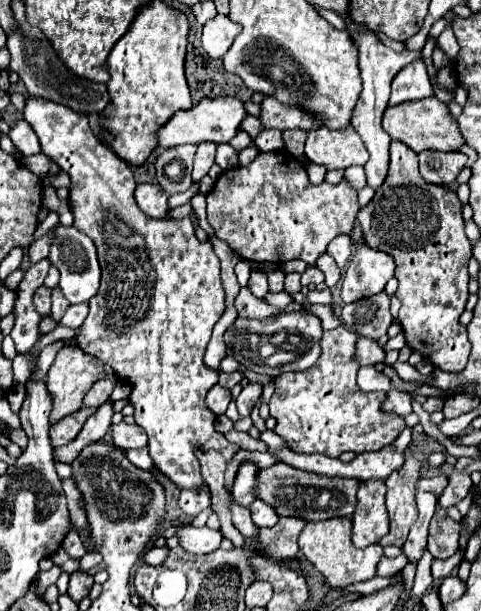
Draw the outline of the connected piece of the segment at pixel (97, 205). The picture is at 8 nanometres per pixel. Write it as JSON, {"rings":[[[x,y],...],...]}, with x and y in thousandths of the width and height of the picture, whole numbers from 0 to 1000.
{"rings":[[[60,157],[48,190],[52,190],[52,196],[73,209],[73,219],[81,223],[89,252],[98,252],[106,262],[114,262],[114,265],[123,268],[123,275],[148,288],[148,318],[143,318],[143,324],[148,324],[148,331],[152,331],[156,373],[164,373],[168,380],[177,380],[177,383],[198,396],[202,416],[206,416],[206,432],[210,432],[210,471],[206,471],[206,481],[202,481],[198,488],[189,488],[189,494],[185,494],[189,511],[185,511],[181,524],[177,524],[173,534],[168,534],[168,543],[164,543],[164,550],[160,550],[160,563],[164,563],[173,573],[185,573],[185,579],[198,579],[206,589],[222,592],[222,596],[243,609],[247,619],[264,622],[264,625],[277,632],[268,655],[272,655],[272,661],[281,664],[281,678],[277,678],[277,681],[281,681],[281,694],[293,697],[293,700],[306,707],[306,714],[310,714],[310,743],[314,743],[314,750],[318,750],[318,756],[322,756],[322,766],[326,766],[335,776],[343,776],[343,779],[347,779],[368,799],[376,799],[376,802],[418,802],[418,799],[426,795],[426,789],[422,789],[422,779],[418,779],[418,773],[414,773],[414,753],[410,753],[410,746],[405,746],[405,733],[410,733],[410,730],[435,730],[435,733],[459,740],[472,756],[480,756],[484,746],[497,740],[497,730],[493,730],[493,727],[476,723],[459,707],[447,704],[447,684],[451,684],[451,681],[447,681],[447,678],[430,668],[430,661],[426,661],[426,645],[430,645],[430,638],[435,638],[443,628],[451,628],[455,612],[451,612],[443,602],[426,599],[422,583],[426,583],[426,570],[430,570],[430,563],[435,563],[435,556],[439,556],[443,534],[447,534],[447,527],[459,520],[459,514],[464,514],[464,507],[468,507],[468,478],[464,478],[459,455],[455,455],[455,422],[451,422],[447,412],[443,412],[443,399],[439,399],[439,393],[418,396],[418,393],[405,386],[405,373],[401,373],[401,367],[397,367],[393,357],[376,357],[376,360],[318,360],[318,357],[306,357],[306,354],[289,344],[289,337],[285,337],[285,331],[281,331],[281,324],[277,324],[281,295],[277,295],[277,282],[272,282],[268,268],[256,265],[256,262],[247,262],[243,252],[235,252],[235,249],[189,216],[177,187],[156,183],[156,180],[148,180],[143,173],[131,173],[131,170],[94,164],[94,160],[69,160],[69,157]]]}

